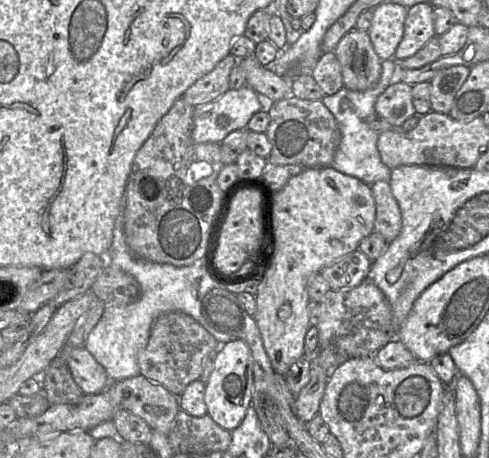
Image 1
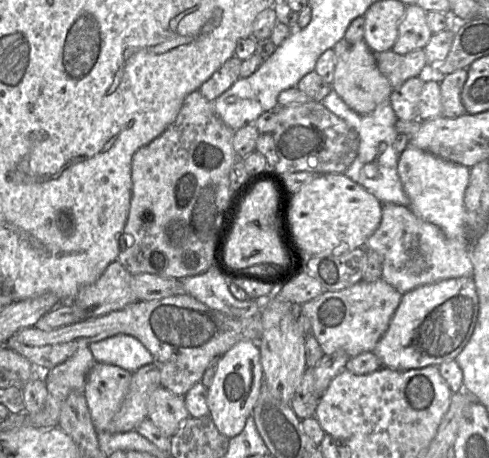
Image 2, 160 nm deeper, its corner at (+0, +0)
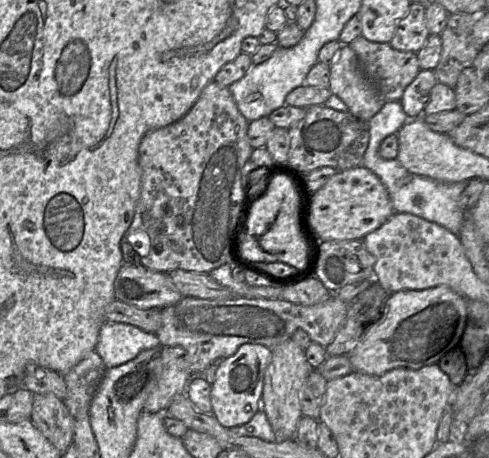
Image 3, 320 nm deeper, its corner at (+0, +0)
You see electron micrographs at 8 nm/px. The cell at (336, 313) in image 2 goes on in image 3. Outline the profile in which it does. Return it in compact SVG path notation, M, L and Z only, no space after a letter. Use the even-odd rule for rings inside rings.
M333 294L312 306L281 299L183 297L178 303L161 309L162 324L155 334L162 347L180 346L186 350L192 378L203 374L214 361L233 355L243 344L259 344L273 349L291 338L297 329L304 330L312 342L326 348L334 340L348 307L349 304Z

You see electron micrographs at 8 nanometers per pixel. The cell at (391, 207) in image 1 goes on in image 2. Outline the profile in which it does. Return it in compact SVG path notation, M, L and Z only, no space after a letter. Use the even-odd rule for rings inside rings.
M392 203L382 204L381 221L365 242L365 249L381 256L381 278L401 294L441 280L472 277L469 247L448 239L439 227L414 215L408 206Z

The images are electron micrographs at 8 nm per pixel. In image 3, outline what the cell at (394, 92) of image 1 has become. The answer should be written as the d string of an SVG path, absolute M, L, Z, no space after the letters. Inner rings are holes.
M420 70L413 82L407 86L400 103L409 118L423 115L431 90L437 83L434 70Z

